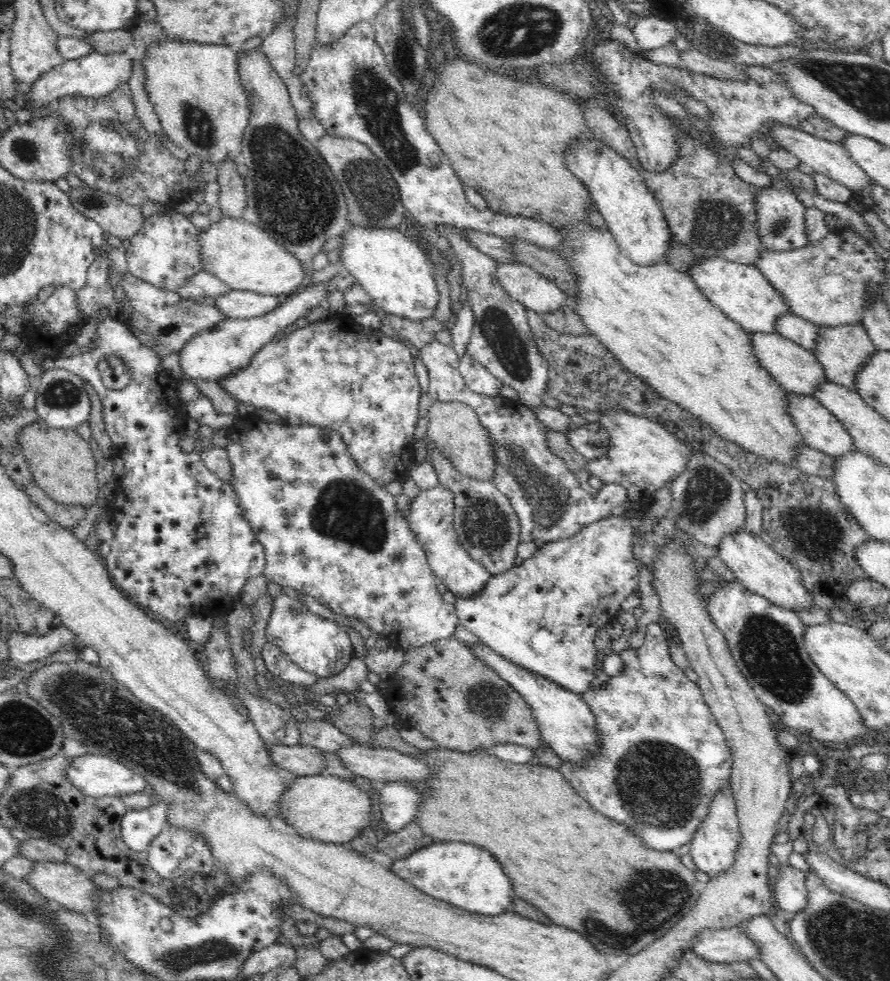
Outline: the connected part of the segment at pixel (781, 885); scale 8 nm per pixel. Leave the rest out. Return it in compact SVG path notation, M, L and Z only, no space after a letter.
M786 864L778 866L778 876L773 879L774 898L778 902L778 909L796 914L807 905L808 890L804 883L804 872Z

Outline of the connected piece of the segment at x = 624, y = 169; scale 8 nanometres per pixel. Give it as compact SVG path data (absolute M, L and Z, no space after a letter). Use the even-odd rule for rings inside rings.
M594 137L594 140L576 140L570 146L570 150L566 152L565 161L566 168L570 168L570 172L574 172L574 176L580 178L580 181L589 190L595 207L604 217L606 228L614 235L616 244L630 260L642 266L657 263L659 260L667 262L666 254L670 252L670 244L674 242L667 218L658 201L643 182L643 177L636 168L633 168L633 164L628 159L622 157L618 152L612 151L606 144Z

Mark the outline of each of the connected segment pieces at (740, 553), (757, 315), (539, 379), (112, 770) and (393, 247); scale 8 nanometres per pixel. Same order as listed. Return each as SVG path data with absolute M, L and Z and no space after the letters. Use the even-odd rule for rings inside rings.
M743 529L738 533L727 534L717 548L720 558L732 570L737 581L746 586L747 590L758 593L771 604L794 612L816 608L813 603L814 593L806 589L800 571L764 542L759 535L753 535Z
M698 257L688 273L714 306L748 332L774 333L775 320L790 311L780 293L753 264L740 264L722 257Z
M456 226L436 227L448 239L456 260L461 263L465 298L472 301L474 326L465 354L486 367L492 376L498 377L503 386L512 387L527 407L542 406L542 396L549 395L549 366L532 337L526 307L499 285L495 277L498 262L472 247Z
M76 756L66 767L66 780L86 796L119 796L148 791L146 779L109 756Z
M349 223L341 237L342 268L354 276L376 305L386 313L403 319L415 321L433 318L438 304L438 290L423 243L414 242L396 228L362 227Z

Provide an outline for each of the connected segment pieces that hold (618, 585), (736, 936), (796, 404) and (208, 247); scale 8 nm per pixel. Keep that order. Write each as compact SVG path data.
M610 515L606 519L597 520L592 524L582 527L581 531L568 538L556 539L541 545L530 558L523 559L520 565L514 565L510 570L506 570L502 574L492 575L491 579L485 584L486 588L482 588L482 592L478 592L478 594L474 594L470 598L456 597L454 606L459 625L473 632L484 645L490 647L493 652L506 658L506 660L510 660L510 662L516 664L518 667L535 672L536 675L546 677L566 690L578 694L589 691L592 689L590 682L596 676L595 666L599 652L595 645L596 631L603 629L608 622L616 621L618 614L621 612L621 603L639 588L638 565L634 556L634 527L632 527L632 520L623 515L615 517Z
M737 927L706 929L695 936L691 951L714 963L731 963L759 959L757 944Z
M788 393L787 413L809 447L834 457L858 451L843 424L812 395Z
M222 216L207 229L201 229L199 239L202 271L213 274L234 290L292 296L302 286L306 272L298 258L278 245L263 228L245 219Z

